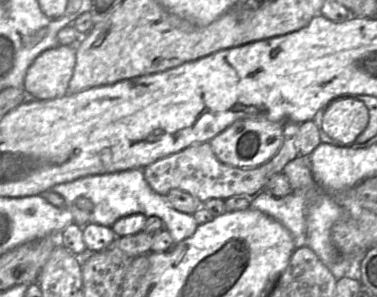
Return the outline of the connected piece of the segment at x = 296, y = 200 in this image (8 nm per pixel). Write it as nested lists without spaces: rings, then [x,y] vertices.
[[[296,189],[285,197],[274,197],[262,190],[252,197],[250,208],[259,210],[280,222],[293,236],[296,248],[305,245],[309,194]]]

